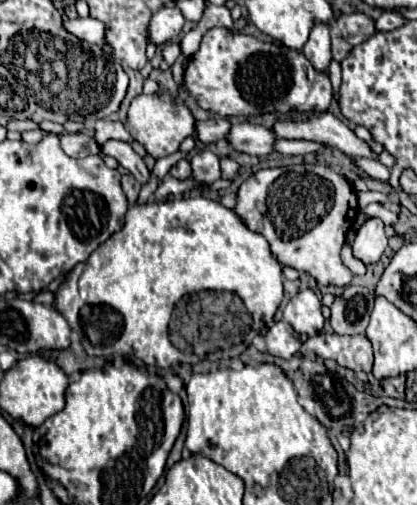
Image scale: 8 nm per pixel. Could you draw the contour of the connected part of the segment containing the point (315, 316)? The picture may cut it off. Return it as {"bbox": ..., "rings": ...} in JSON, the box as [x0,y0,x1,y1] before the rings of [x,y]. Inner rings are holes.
{"bbox":[283,290,325,334],"rings":[[[301,290],[297,296],[293,296],[283,310],[283,320],[289,322],[297,334],[319,334],[325,318],[321,314],[321,302],[315,292]]]}

